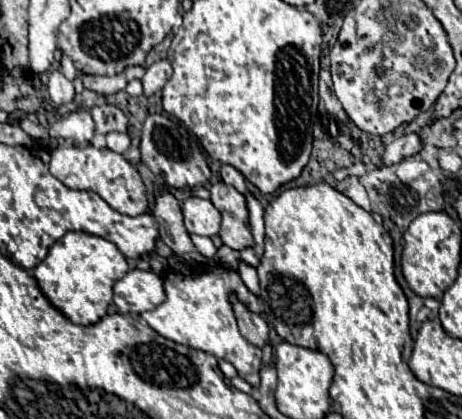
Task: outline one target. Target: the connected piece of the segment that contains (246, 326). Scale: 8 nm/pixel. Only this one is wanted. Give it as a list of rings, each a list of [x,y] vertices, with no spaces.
[[[233,299],[233,303],[235,303],[233,311],[237,315],[237,323],[239,323],[241,335],[249,343],[253,343],[253,345],[257,345],[257,347],[263,349],[269,343],[269,327],[267,327],[267,323],[259,315],[243,309],[243,305],[239,305],[235,299]]]

